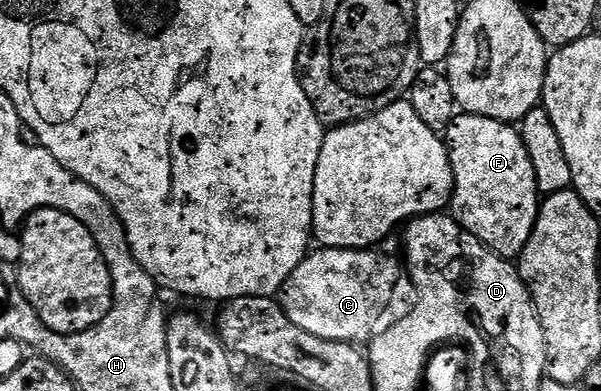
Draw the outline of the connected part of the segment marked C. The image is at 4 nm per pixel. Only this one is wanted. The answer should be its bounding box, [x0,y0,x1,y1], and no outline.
[280,247,417,345]

